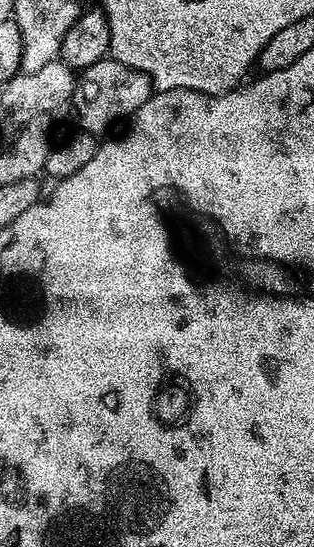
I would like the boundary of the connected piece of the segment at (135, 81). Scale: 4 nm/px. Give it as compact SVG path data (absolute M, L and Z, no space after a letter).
M105 58L99 60L98 62L94 62L94 66L90 66L89 68L83 69L83 71L81 71L79 75L76 76L76 89L73 90L72 92L70 108L73 108L73 110L76 111L76 120L78 123L80 123L77 125L79 125L79 127L83 129L83 131L89 132L90 135L100 138L103 137L105 134L108 134L108 133L103 134L103 132L110 131L111 128L114 127L115 124L119 122L119 120L121 120L121 122L124 122L127 121L130 117L132 117L133 114L135 114L135 112L137 112L137 110L139 110L141 106L143 106L143 104L150 99L150 97L152 97L153 91L154 89L152 87L152 81L149 80L146 74L142 74L141 72L139 72L138 70L134 70L130 66L122 66L122 62L118 62L117 60Z

